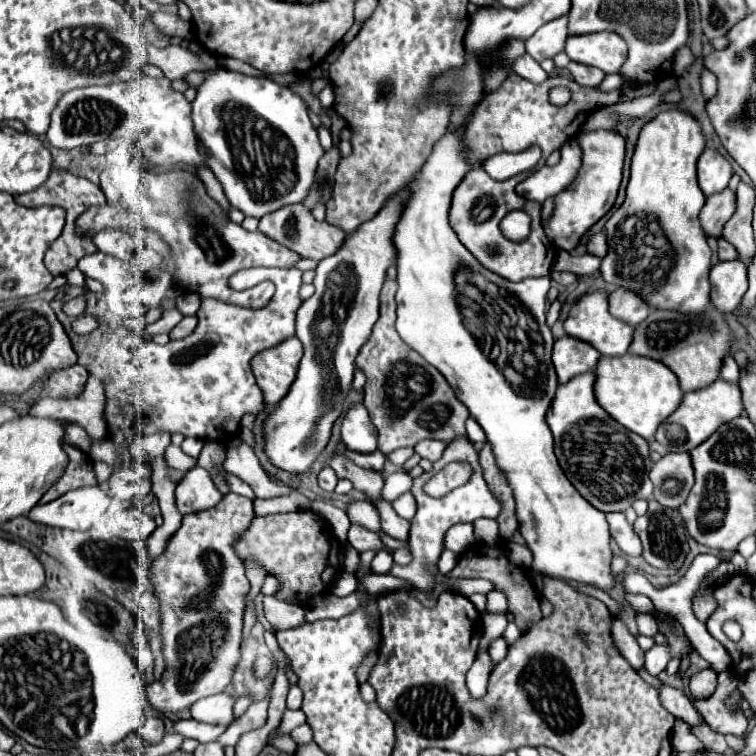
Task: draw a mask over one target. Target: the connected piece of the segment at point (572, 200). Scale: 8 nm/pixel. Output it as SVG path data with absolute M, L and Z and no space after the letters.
M608 129L580 131L576 135L576 141L586 141L586 155L582 157L582 167L574 183L566 189L566 195L554 197L552 217L544 221L546 237L550 237L550 241L564 251L574 249L578 239L614 205L622 181L622 165L626 151L626 139L618 131Z

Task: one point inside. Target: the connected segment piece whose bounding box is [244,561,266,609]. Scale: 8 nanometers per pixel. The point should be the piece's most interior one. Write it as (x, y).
(255, 574)

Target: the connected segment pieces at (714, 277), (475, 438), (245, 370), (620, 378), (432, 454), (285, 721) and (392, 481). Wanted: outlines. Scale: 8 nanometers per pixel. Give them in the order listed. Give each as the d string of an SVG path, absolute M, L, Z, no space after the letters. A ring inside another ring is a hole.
M720 261L710 269L710 301L720 313L732 313L748 291L746 267L740 261Z
M468 419L468 421L466 421L466 437L468 437L472 443L484 443L484 441L486 441L486 435L484 435L482 427L480 427L474 419Z
M258 267L238 271L230 277L230 287L254 287L260 281L272 281L276 285L274 299L270 299L270 303L262 309L236 307L220 303L218 299L202 299L198 309L198 325L188 337L158 345L150 339L130 333L118 343L118 347L114 347L112 361L108 359L112 373L104 381L104 421L108 427L108 439L118 449L118 463L96 463L94 471L98 483L104 483L118 465L130 465L134 461L128 445L136 443L144 435L154 431L172 435L178 431L184 437L228 443L228 439L238 433L240 419L246 413L258 415L264 409L264 397L252 375L250 359L258 351L274 347L286 337L294 335L296 311L302 305L298 297L298 289L302 285L300 277L302 273L294 269ZM128 367L134 367L138 377L126 389L120 389L118 373ZM140 415L148 419L146 425L136 421ZM124 419L128 419L126 429Z
M622 355L622 357L600 357L596 365L596 383L594 395L598 405L620 425L644 437L646 441L654 439L658 425L680 405L682 391L678 379L666 365L660 361L638 357L638 355Z
M420 441L414 451L420 455L420 457L426 457L430 461L438 461L442 457L442 451L444 451L446 443L442 441Z
M286 709L277 729L279 733L288 734L291 733L293 729L304 723L306 723L306 716L301 709Z
M394 471L386 477L386 485L382 489L384 493L384 499L388 501L394 501L398 499L402 493L408 493L413 485L413 479L410 477L408 471Z

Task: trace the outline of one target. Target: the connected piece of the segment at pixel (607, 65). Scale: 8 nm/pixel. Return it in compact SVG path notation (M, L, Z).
M612 31L590 35L570 35L566 41L566 55L576 63L586 63L602 69L604 73L618 73L626 63L626 41Z

